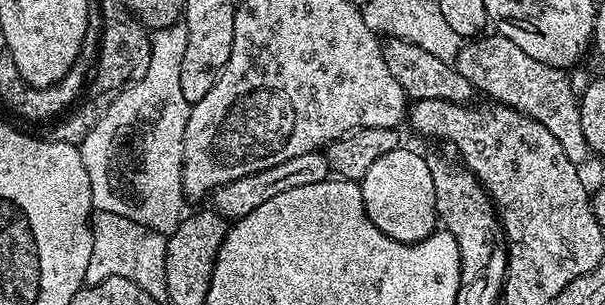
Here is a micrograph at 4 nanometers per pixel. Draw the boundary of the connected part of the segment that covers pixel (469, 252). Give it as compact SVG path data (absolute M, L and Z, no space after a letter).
M431 157L431 171L433 177L433 189L436 192L436 215L438 224L457 239L457 251L459 252L459 265L475 263L483 265L489 257L491 241L496 240L499 227L495 206L491 204L491 196L483 188L482 181L464 167L458 160L446 161L443 157Z

